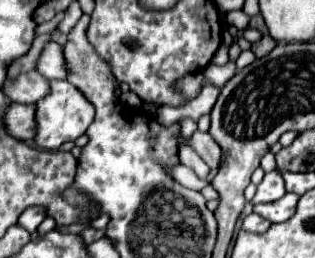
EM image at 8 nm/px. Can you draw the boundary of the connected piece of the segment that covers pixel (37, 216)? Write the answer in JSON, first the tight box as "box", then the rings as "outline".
{"box":[18,206,46,234],"outline":[[[32,206],[32,208],[26,208],[22,214],[20,214],[20,220],[18,224],[24,226],[30,234],[36,232],[36,228],[40,226],[40,222],[46,218],[46,208],[44,206]]]}

